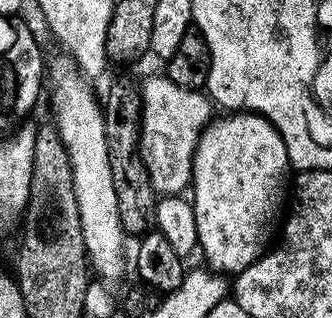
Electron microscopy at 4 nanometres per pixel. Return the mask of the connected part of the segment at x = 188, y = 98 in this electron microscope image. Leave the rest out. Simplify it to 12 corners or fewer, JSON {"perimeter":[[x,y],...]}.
{"perimeter":[[141,81],[138,149],[154,191],[191,187],[205,91]]}

